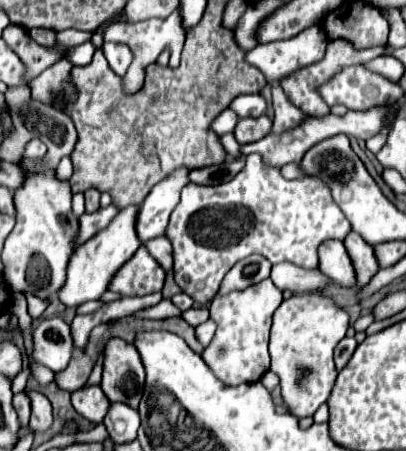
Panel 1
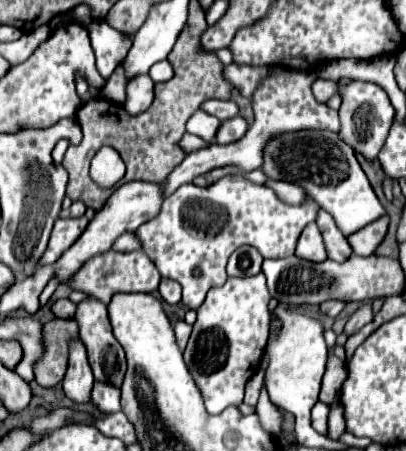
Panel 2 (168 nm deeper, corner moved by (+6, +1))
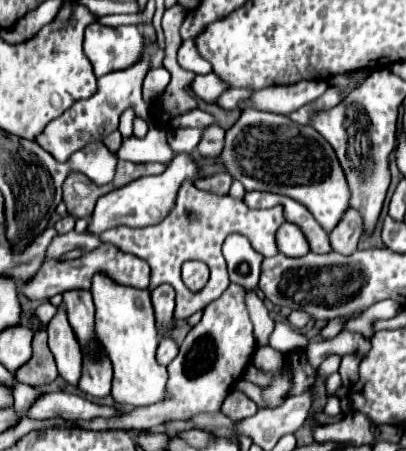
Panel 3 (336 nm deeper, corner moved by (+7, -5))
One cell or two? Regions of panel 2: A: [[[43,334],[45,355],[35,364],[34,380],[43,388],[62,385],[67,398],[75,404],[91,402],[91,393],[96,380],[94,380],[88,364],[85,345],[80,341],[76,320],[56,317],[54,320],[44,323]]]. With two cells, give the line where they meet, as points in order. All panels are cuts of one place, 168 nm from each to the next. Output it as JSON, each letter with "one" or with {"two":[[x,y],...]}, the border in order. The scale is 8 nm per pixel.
{"A":{"two":[[79,341],[75,340],[68,347],[67,367],[61,381],[62,384]]}}

